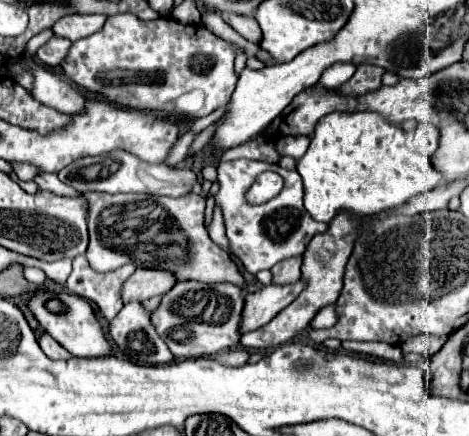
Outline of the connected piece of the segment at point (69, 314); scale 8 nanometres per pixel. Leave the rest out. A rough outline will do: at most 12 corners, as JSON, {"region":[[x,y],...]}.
{"region":[[40,291],[30,309],[74,357],[110,357],[90,303]]}

